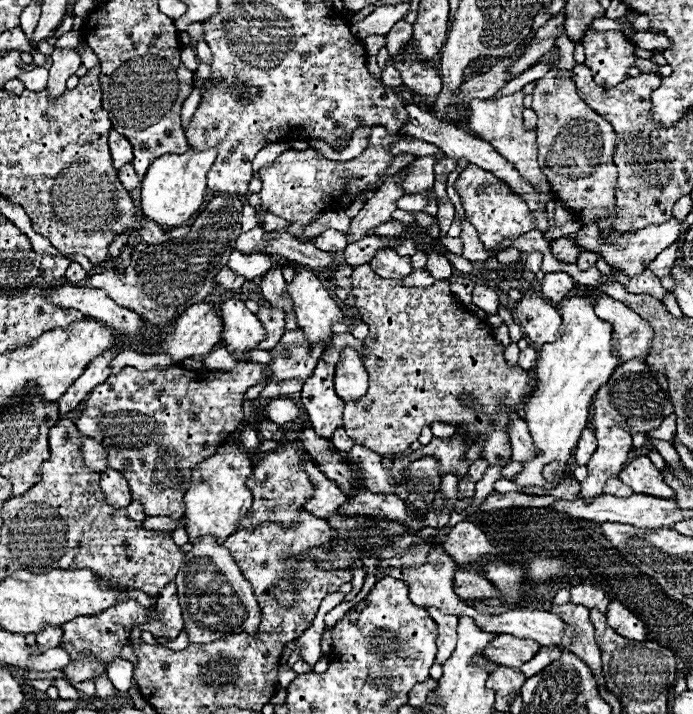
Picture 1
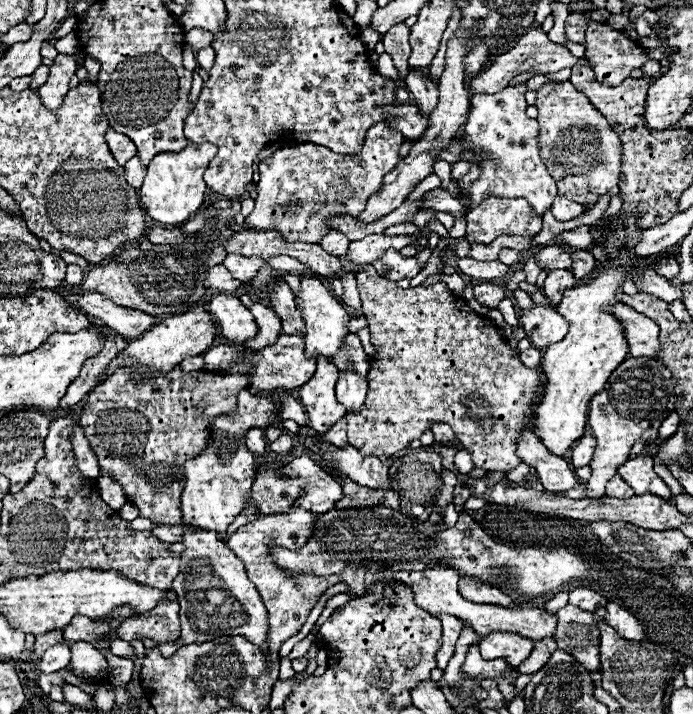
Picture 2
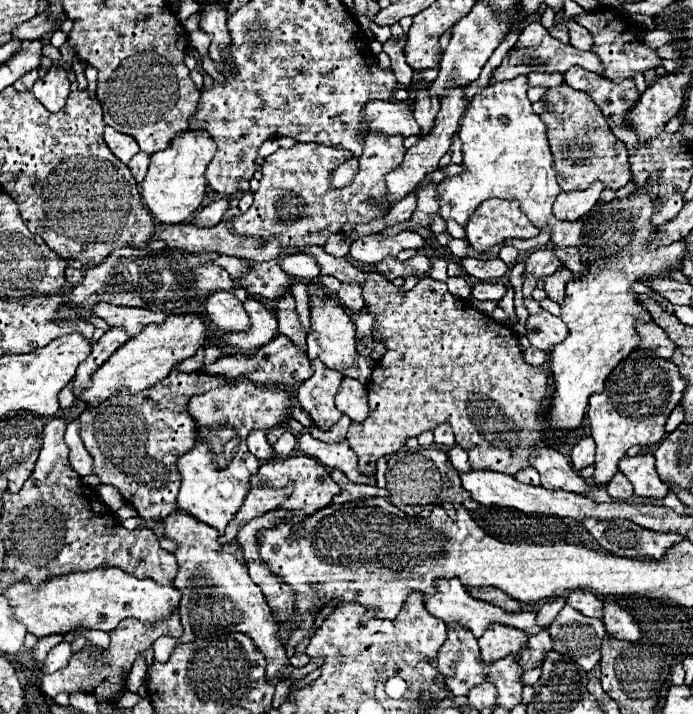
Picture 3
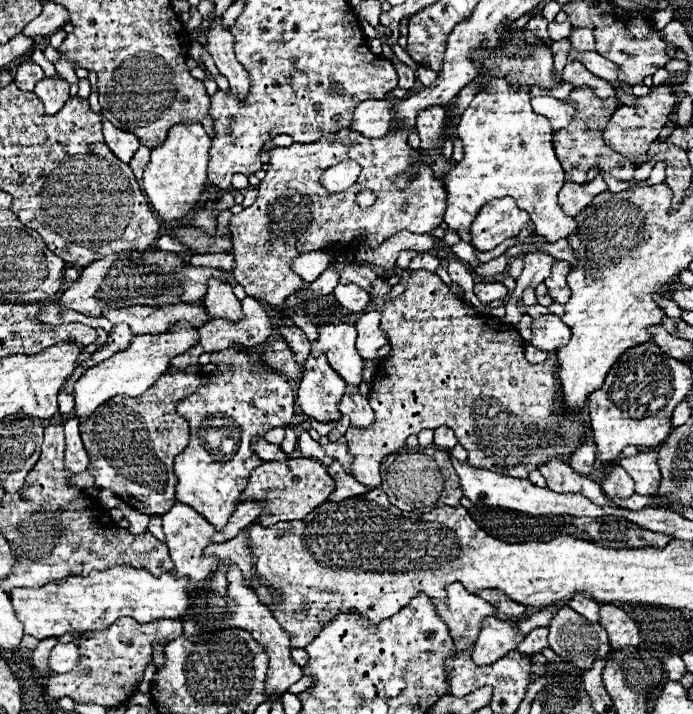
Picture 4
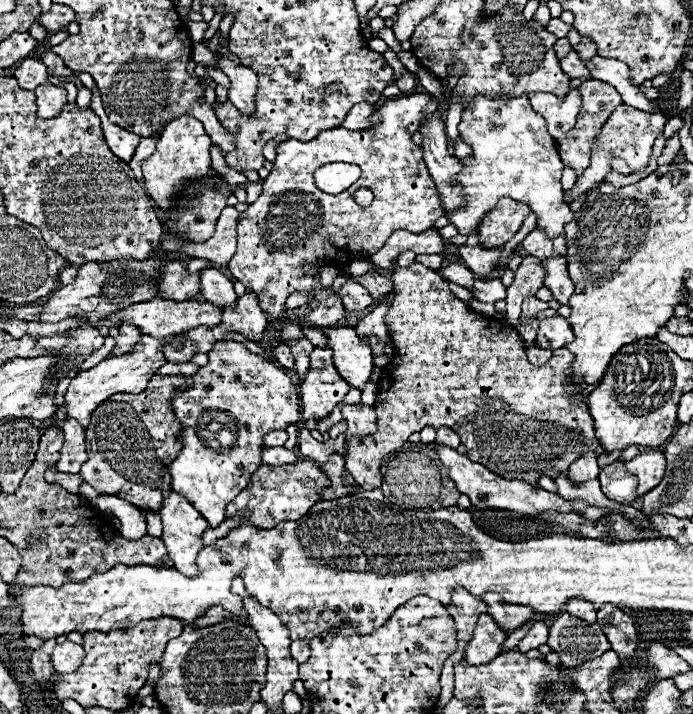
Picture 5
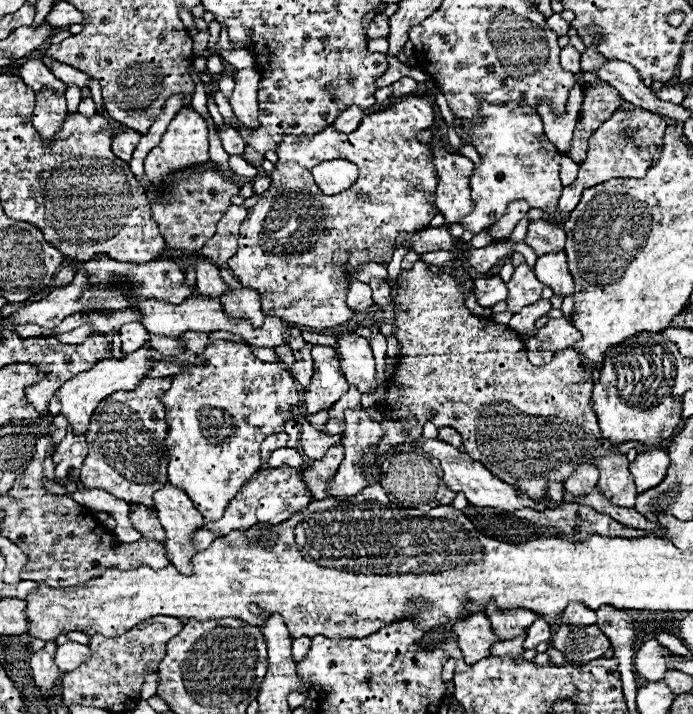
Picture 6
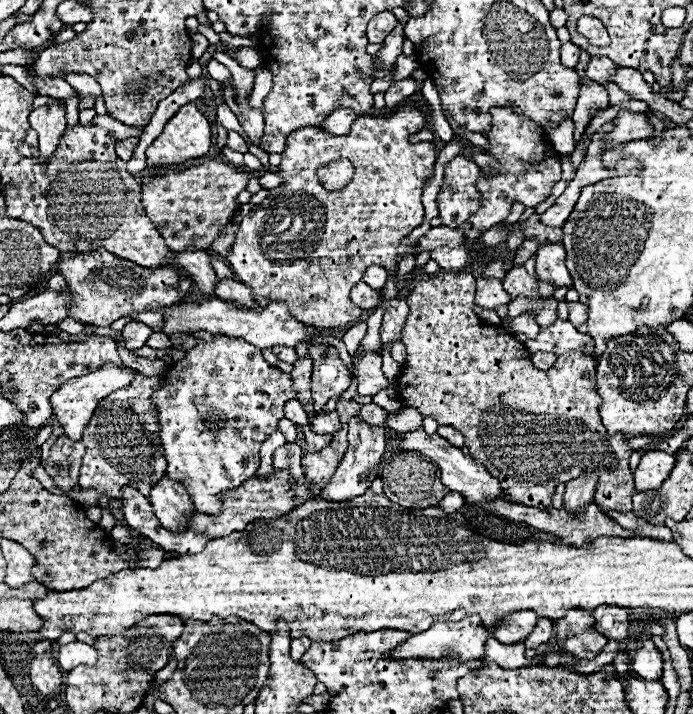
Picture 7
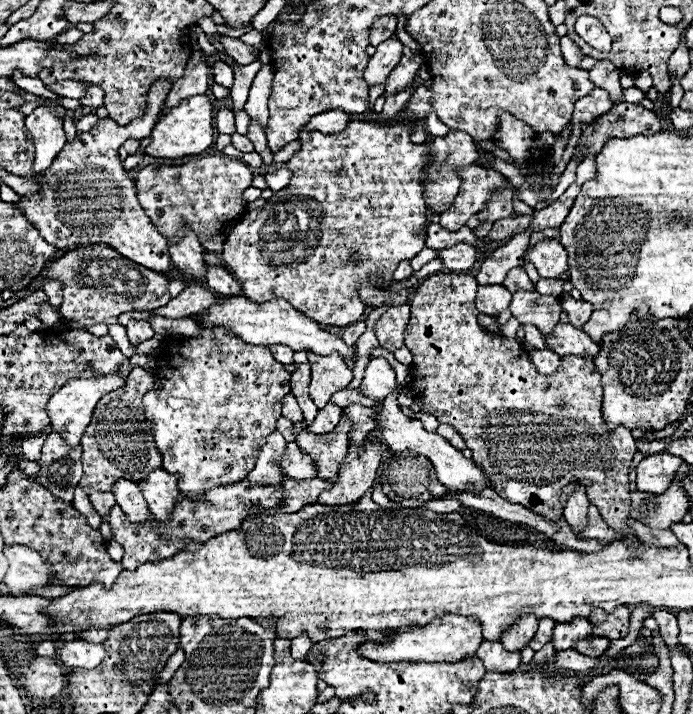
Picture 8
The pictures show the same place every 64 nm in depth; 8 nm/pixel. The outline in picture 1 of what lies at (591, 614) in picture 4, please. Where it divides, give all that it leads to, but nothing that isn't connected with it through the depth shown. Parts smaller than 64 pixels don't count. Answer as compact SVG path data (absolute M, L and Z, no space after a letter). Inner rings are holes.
M582 582L582 584L574 586L570 590L570 594L572 594L572 602L574 604L582 604L586 608L594 608L596 606L596 608L600 608L600 612L606 612L606 608L610 604L610 598L608 598L606 590L594 586L590 582Z

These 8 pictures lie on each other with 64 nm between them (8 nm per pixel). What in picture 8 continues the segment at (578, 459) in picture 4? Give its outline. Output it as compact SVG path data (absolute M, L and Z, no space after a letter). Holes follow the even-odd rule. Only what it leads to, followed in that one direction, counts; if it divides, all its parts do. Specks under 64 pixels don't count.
M580 482L578 488L568 496L566 500L566 508L564 508L564 518L566 522L572 526L574 532L578 530L584 530L584 526L588 524L588 518L586 518L586 512L588 512L588 506L590 506L590 500L588 500L588 488Z

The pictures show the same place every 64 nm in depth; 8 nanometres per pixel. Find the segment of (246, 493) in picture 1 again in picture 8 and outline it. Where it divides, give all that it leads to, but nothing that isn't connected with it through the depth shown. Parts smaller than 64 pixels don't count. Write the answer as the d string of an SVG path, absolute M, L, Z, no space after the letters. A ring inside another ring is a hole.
M202 328L202 338L190 338L188 342L172 342L166 346L164 350L164 358L160 360L160 370L156 372L156 384L154 390L144 394L144 410L148 416L148 422L152 426L152 434L156 440L156 446L164 458L164 470L170 474L178 474L178 488L182 494L188 494L190 498L198 500L198 496L202 498L204 492L208 492L214 486L232 486L238 484L242 480L246 480L248 472L252 470L252 466L256 466L256 458L252 458L262 446L266 444L268 436L276 430L276 422L282 416L282 400L284 396L290 394L290 374L282 368L280 362L276 362L272 358L272 352L268 348L256 348L254 344L246 344L244 340L236 338L236 336L228 336L228 332L224 328Z

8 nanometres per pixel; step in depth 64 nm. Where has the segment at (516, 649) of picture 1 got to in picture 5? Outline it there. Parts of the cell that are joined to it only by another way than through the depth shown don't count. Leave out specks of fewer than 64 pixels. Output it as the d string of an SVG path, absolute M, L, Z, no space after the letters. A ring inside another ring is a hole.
M480 614L474 638L466 646L466 660L468 664L480 666L492 662L498 654L502 654L502 644L506 642L508 634L492 620L490 614Z

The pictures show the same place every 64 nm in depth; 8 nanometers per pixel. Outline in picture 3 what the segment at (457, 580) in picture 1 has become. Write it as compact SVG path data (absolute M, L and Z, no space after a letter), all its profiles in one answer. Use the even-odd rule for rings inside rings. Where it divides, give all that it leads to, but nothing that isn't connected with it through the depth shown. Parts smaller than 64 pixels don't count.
M466 586L466 592L470 594L470 596L474 596L476 600L488 600L490 604L496 604L496 606L500 606L500 608L504 608L504 610L508 610L508 612L520 612L522 608L520 608L520 602L516 602L516 600L512 600L508 594L504 594L504 592L500 592L498 588L472 588L472 586Z

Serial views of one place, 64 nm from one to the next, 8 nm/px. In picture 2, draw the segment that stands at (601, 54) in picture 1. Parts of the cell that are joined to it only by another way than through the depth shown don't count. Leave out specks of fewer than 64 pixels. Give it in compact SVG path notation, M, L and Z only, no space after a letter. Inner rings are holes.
M596 20L588 22L588 30L586 30L586 58L590 62L590 68L596 74L596 80L602 82L602 84L610 84L610 86L622 84L622 80L626 80L634 68L640 68L646 60L650 60L644 54L644 48L638 42L626 38L622 30L612 30L612 28L596 22Z

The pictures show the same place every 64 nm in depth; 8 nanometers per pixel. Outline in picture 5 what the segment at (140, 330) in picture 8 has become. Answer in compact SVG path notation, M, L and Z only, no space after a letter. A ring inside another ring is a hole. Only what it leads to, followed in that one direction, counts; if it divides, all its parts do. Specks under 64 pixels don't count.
M124 322L118 328L118 340L116 340L116 344L114 344L114 348L112 348L112 352L108 356L120 356L120 352L128 352L128 348L132 348L132 344L136 344L136 340L140 340L140 336L142 334L140 334L140 330L136 326Z

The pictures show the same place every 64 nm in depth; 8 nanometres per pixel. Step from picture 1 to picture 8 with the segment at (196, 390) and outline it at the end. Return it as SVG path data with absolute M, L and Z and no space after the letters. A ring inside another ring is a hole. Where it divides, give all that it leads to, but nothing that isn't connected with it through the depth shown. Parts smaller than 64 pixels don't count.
M132 368L128 374L126 386L118 388L116 392L110 392L110 396L104 396L92 416L92 422L82 434L82 480L80 488L86 494L92 492L114 492L114 484L124 478L132 482L142 482L152 470L162 468L162 454L158 452L152 436L150 422L144 414L142 396L154 388L156 376L144 372L144 368Z

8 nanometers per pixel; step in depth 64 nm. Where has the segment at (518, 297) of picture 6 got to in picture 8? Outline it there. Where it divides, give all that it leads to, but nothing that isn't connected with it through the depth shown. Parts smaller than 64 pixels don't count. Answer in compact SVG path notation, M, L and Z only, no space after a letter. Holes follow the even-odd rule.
M522 266L518 268L512 268L512 272L508 272L506 280L502 282L504 288L508 288L510 292L516 292L516 290L528 290L528 292L534 292L534 284L530 282L530 278L526 276L526 270Z

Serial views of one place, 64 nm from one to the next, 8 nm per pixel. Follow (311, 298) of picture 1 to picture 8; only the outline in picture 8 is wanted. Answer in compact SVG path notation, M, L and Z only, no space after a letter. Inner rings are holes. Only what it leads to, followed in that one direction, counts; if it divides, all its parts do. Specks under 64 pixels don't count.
M372 356L370 362L366 364L360 392L364 396L370 396L372 400L384 400L394 388L396 388L396 374L388 366L386 358Z

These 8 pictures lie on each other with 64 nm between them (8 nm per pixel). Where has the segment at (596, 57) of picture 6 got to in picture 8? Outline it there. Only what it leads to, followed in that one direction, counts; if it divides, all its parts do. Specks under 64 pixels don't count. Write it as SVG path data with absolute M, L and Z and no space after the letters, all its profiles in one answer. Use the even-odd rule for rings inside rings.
M600 60L594 64L594 68L588 70L590 80L598 86L610 92L610 100L616 100L622 92L620 88L620 70L610 60Z

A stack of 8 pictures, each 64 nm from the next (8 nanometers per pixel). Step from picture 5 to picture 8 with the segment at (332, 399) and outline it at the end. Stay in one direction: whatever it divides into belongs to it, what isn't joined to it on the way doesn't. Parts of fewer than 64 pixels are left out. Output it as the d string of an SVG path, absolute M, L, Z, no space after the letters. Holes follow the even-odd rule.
M308 352L308 360L312 366L312 382L310 382L310 398L322 410L330 396L338 390L344 390L352 380L352 370L344 364L340 354L318 356Z

